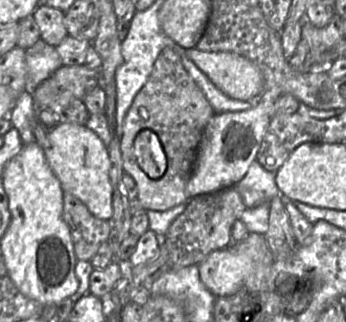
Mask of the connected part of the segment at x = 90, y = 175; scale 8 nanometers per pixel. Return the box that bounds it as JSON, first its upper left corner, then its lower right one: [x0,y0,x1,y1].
[44,123,113,220]

